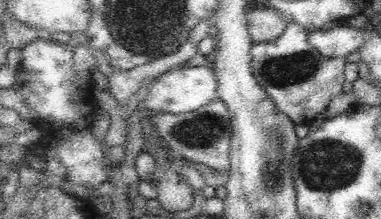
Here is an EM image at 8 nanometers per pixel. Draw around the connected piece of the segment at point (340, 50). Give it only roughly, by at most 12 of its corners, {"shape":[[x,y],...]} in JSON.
{"shape":[[335,26],[308,31],[308,41],[328,59],[361,48],[364,30]]}

